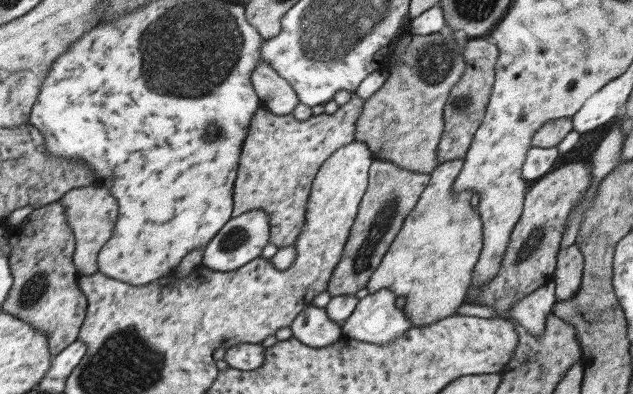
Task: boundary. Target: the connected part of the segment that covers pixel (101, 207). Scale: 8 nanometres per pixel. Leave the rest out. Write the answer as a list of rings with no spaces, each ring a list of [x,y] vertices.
[[[94,184],[69,190],[59,198],[59,202],[64,206],[66,222],[75,236],[73,263],[78,268],[78,274],[86,276],[98,272],[97,254],[114,233],[119,215],[118,199],[110,193],[108,187]]]

